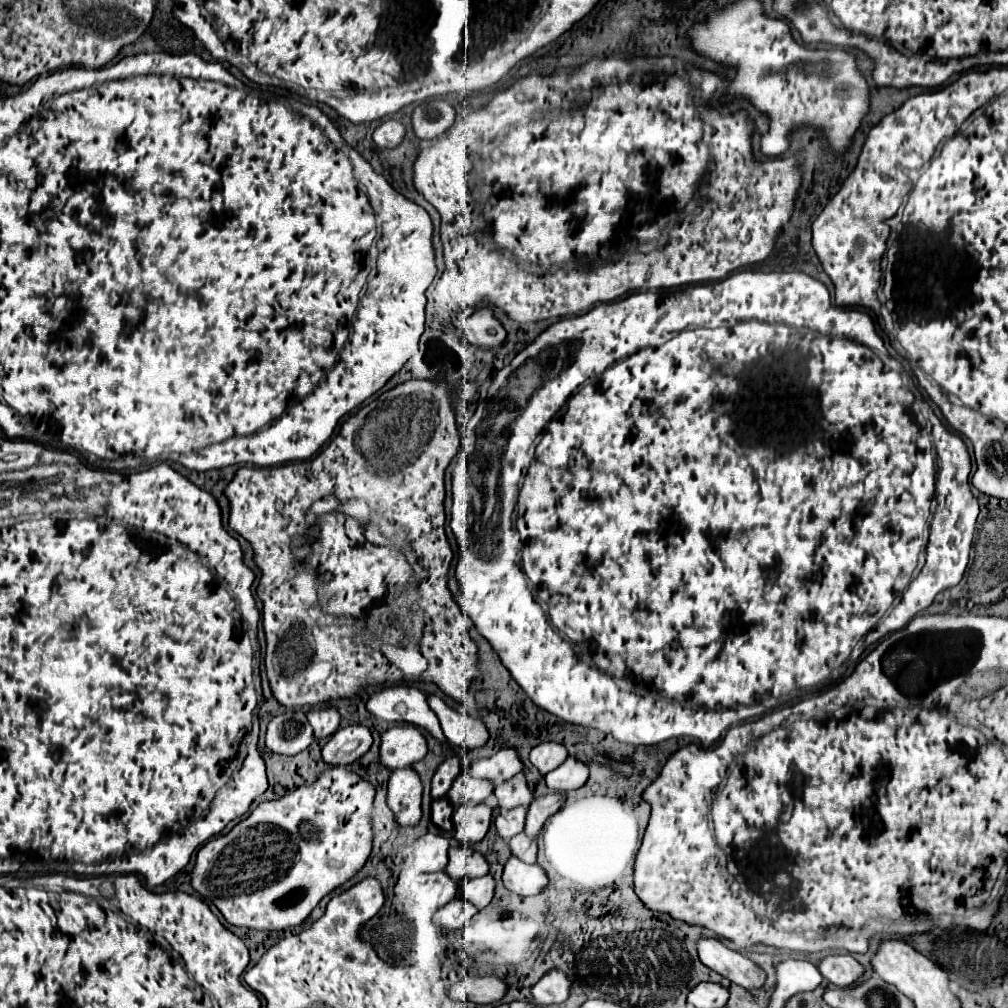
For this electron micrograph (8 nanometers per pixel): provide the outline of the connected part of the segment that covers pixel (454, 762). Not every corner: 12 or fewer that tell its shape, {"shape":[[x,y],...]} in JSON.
{"shape":[[458,757],[446,759],[432,777],[432,799],[448,793],[462,773]]}

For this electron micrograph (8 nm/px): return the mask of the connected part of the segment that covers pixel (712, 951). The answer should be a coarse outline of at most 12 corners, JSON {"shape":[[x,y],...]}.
{"shape":[[716,937],[700,939],[700,961],[732,983],[760,987],[764,971]]}

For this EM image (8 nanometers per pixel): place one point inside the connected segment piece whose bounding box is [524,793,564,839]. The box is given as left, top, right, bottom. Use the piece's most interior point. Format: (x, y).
(542, 807)

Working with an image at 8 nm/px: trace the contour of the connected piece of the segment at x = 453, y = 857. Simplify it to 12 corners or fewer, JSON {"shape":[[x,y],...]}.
{"shape":[[452,845],[446,873],[454,881],[488,875],[470,847]]}

